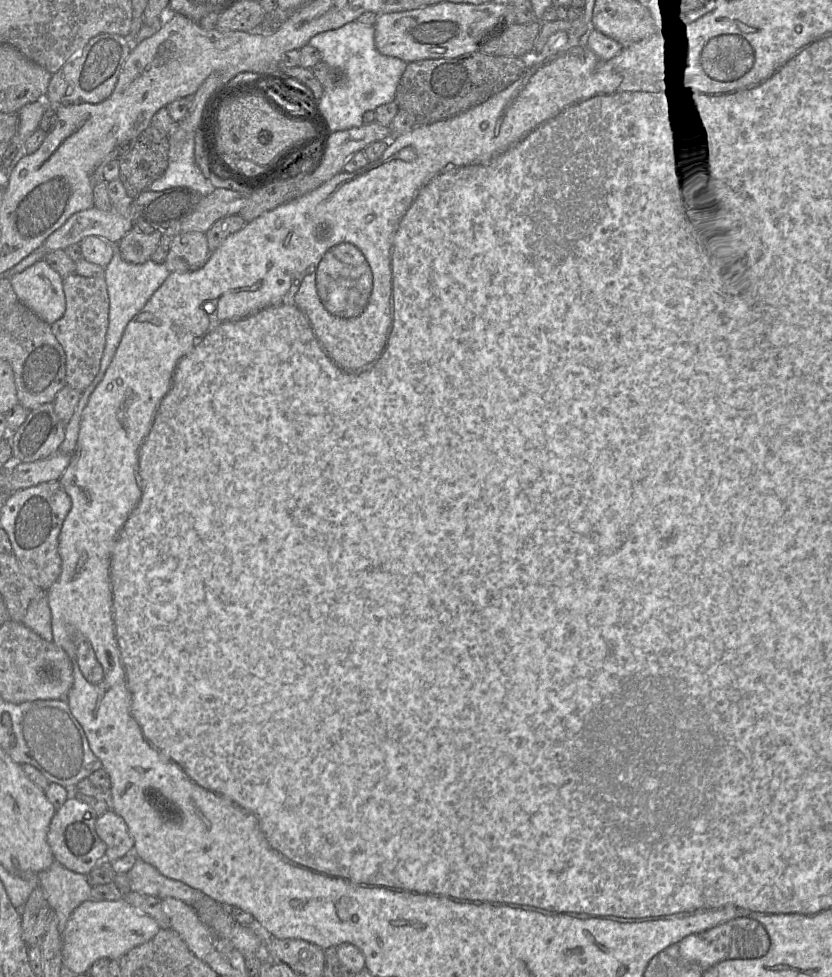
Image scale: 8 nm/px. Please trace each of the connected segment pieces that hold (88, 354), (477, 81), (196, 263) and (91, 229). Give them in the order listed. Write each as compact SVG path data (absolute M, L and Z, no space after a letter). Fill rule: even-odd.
M71 274L63 278L66 300L64 315L54 322L51 330L66 357L66 386L83 392L97 375L106 341L109 296L104 276L83 277Z
M480 51L467 53L457 58L426 59L411 62L407 64L398 83L394 100L398 109L407 111L413 117L414 127L429 125L450 119L485 102L517 81L524 71L524 61L521 58L490 56Z
M179 233L172 237L165 265L170 273L192 272L203 267L209 256L205 233Z
M93 206L71 215L60 228L46 238L43 246L45 254L54 250L65 251L68 246L79 244L88 236L101 237L115 245L131 229L130 210L125 217L114 209L103 211Z

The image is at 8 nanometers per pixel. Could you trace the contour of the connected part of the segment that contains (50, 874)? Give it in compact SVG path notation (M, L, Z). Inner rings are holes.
M57 862L38 872L37 878L50 909L58 918L58 927L62 933L72 912L91 899L91 886L86 875L70 871Z

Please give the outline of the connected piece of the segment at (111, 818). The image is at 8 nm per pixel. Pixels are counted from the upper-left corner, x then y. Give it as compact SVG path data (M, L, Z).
M111 809L97 817L95 831L106 845L104 860L113 862L133 852L134 841L124 819Z

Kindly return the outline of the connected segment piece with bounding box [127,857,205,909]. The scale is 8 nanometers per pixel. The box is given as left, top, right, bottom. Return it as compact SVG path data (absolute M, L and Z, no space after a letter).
M138 857L133 868L127 873L127 877L132 892L159 899L172 897L183 901L193 909L194 903L204 897L205 894L183 882L165 877L154 866Z

